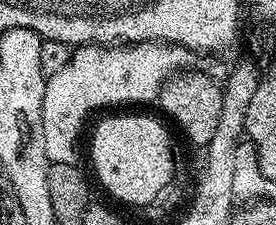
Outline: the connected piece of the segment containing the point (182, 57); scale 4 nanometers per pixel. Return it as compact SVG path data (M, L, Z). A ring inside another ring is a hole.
M149 40L146 44L127 44L124 46L106 46L103 44L87 44L84 46L77 46L72 49L73 52L69 56L69 61L66 62L62 68L52 69L51 75L45 82L45 93L43 94L43 142L47 146L47 158L50 164L77 164L79 158L77 158L77 135L81 132L81 127L85 124L85 119L92 114L96 108L105 108L108 104L145 104L148 100L156 101L161 95L161 88L165 85L172 76L178 75L186 70L192 70L209 76L213 80L218 82L224 82L228 78L231 68L227 63L224 64L224 59L218 58L213 54L198 54L193 52L190 48L185 48L181 44L165 44L162 40Z

